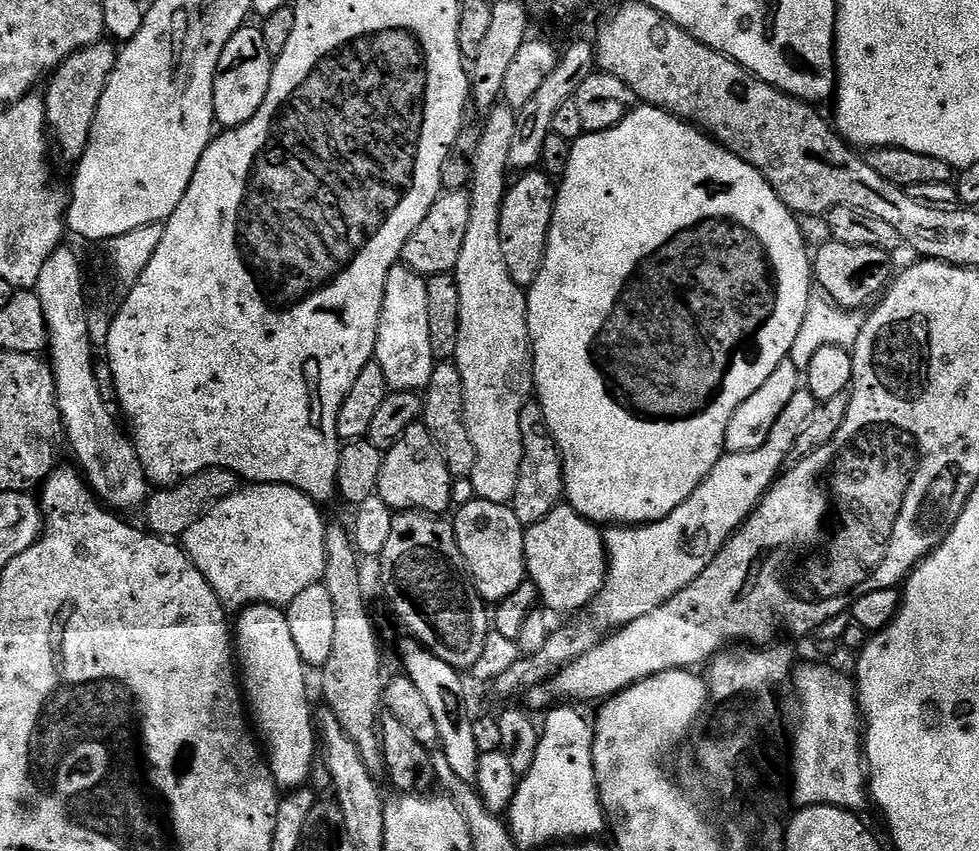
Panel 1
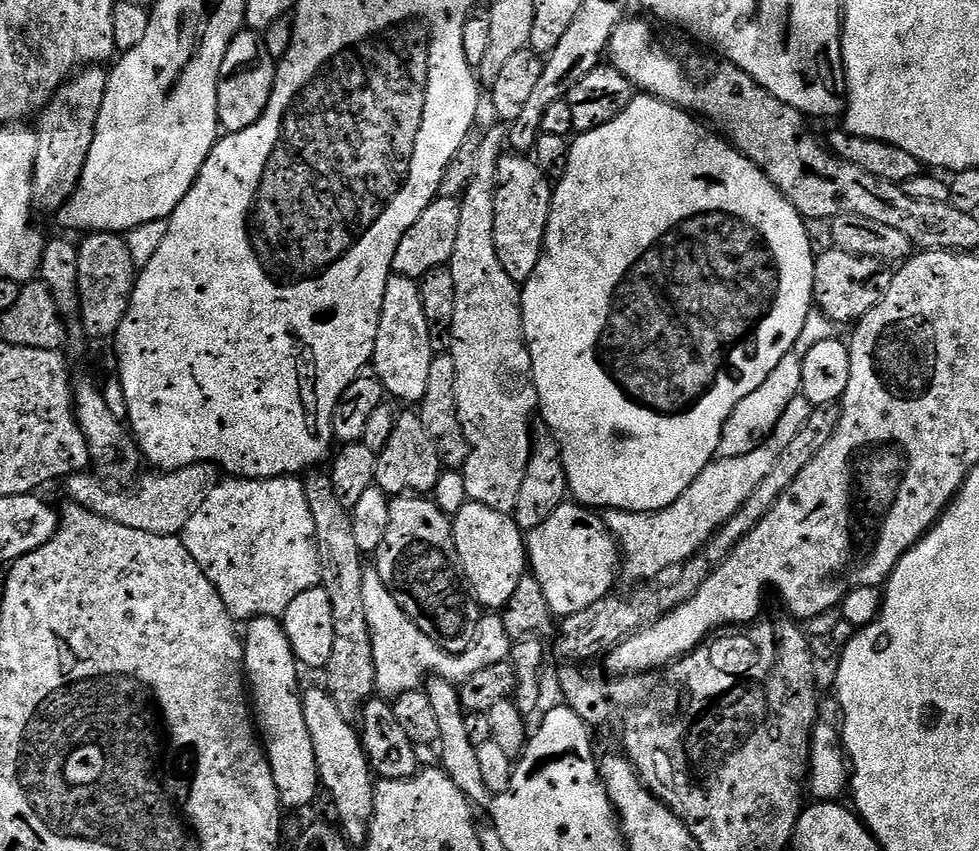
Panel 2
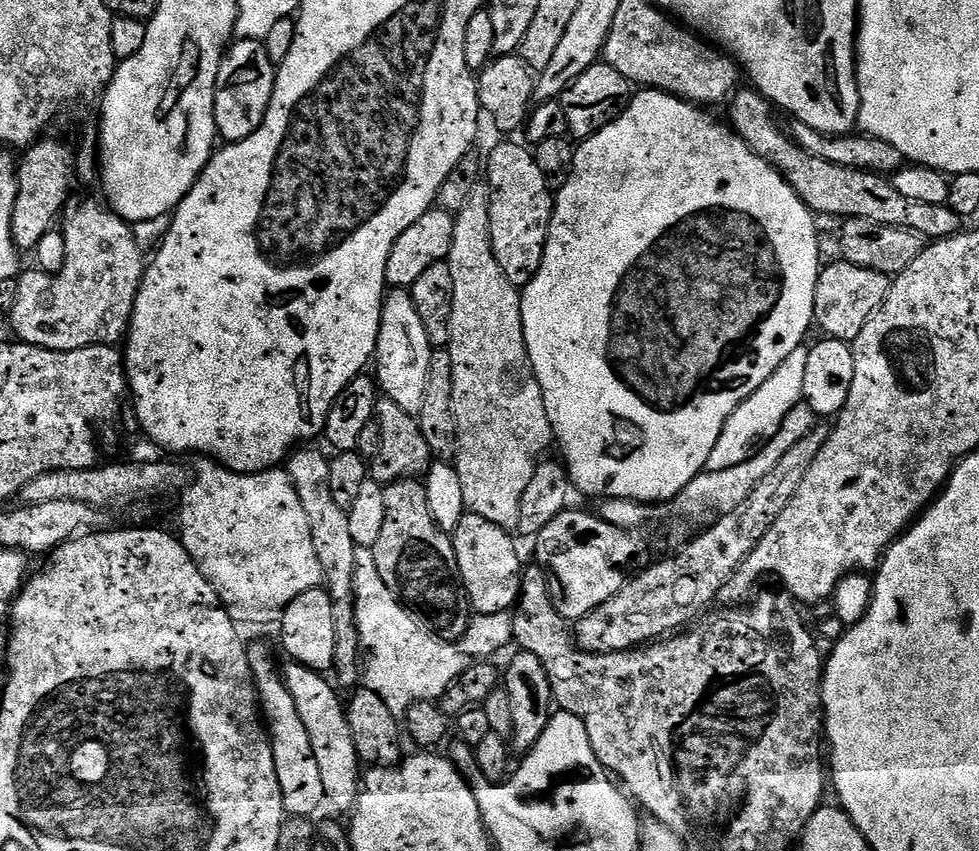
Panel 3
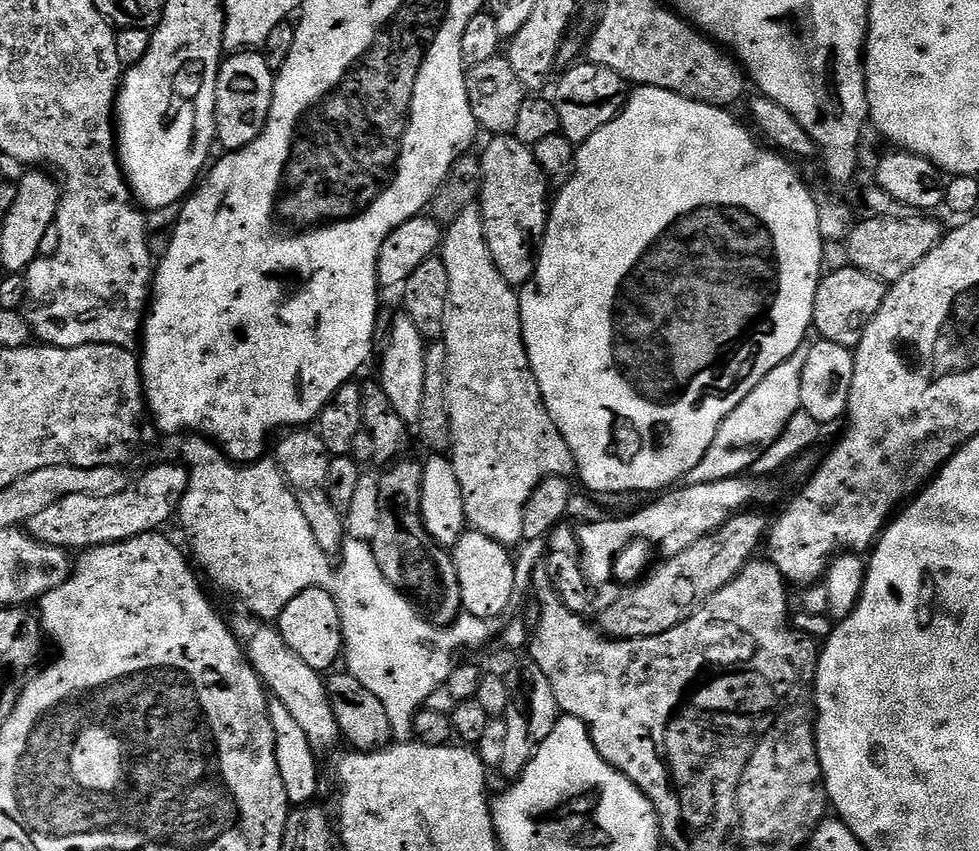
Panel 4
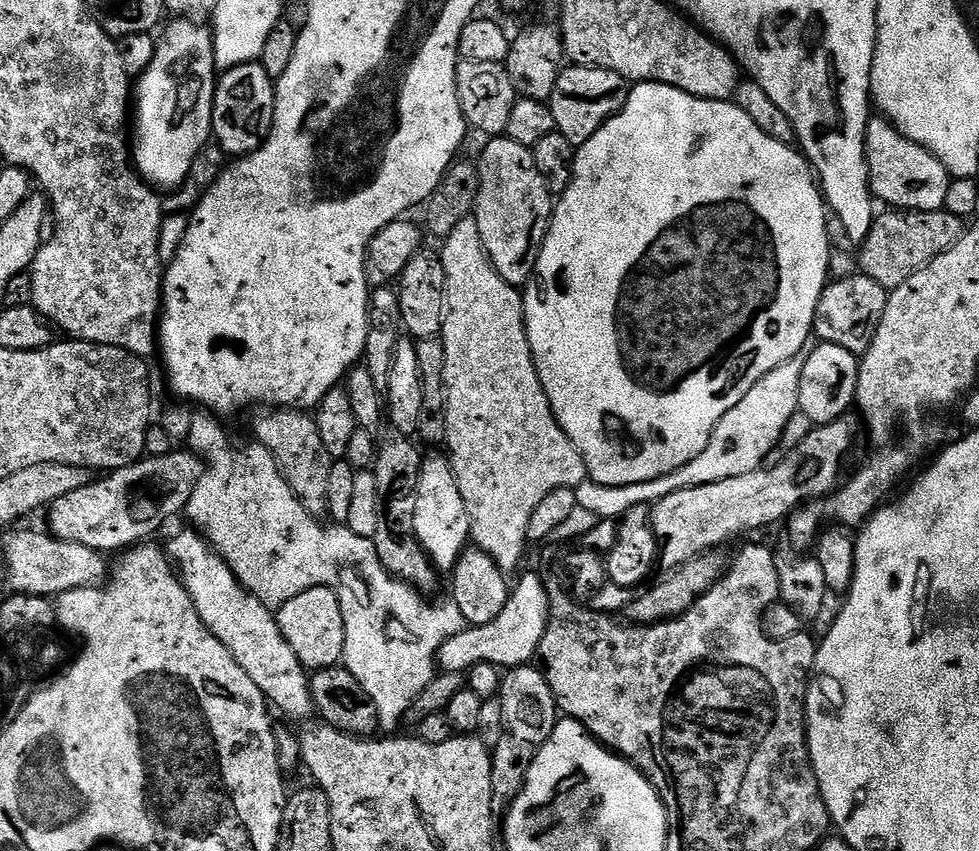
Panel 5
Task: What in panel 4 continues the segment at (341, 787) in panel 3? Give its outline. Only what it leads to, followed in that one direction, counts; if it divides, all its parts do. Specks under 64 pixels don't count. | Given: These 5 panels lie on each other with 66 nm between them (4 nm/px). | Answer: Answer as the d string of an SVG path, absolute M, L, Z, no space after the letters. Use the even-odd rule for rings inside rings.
M244 618L234 624L234 631L246 645L248 661L252 669L260 676L265 689L290 710L290 714L302 726L306 738L310 738L313 749L332 748L341 743L342 737L338 718L334 718L334 710L330 706L328 686L325 677L314 670L314 666L306 666L290 646L282 638L279 627L268 622L261 622L255 618Z

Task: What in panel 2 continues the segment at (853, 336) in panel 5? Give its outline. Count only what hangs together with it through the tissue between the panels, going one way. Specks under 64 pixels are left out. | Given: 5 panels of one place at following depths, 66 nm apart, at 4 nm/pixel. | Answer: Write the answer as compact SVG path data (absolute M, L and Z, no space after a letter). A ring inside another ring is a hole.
M831 248L828 252L819 253L816 256L816 269L814 270L814 304L823 312L833 325L855 325L890 290L893 269L885 261L873 256L859 256L858 254L846 254L840 248Z

